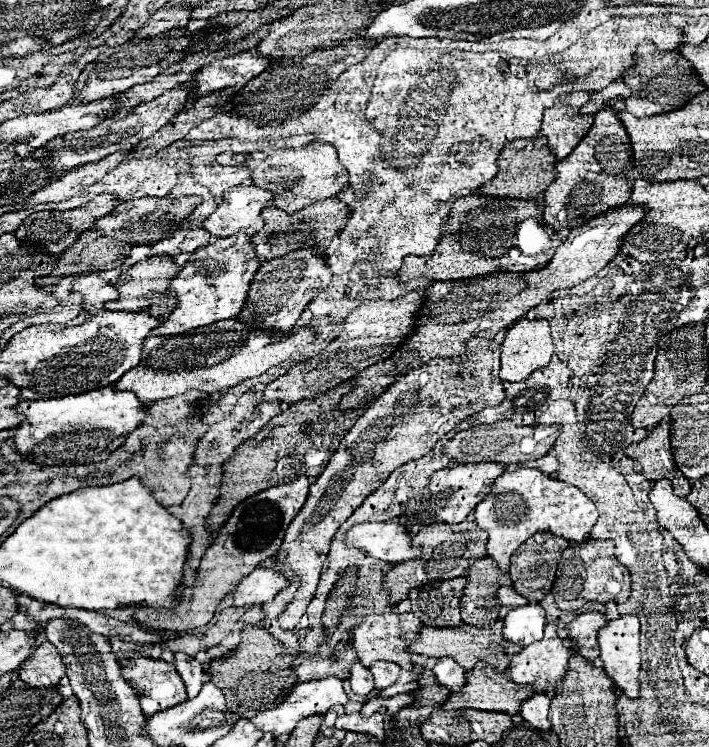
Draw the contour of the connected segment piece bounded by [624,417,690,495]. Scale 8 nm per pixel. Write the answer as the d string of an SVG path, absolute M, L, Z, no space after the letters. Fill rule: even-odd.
M668 417L664 421L660 421L660 425L656 425L640 443L628 445L624 453L641 464L642 469L638 469L638 471L652 483L656 481L656 477L658 479L666 477L666 479L670 479L676 495L690 493L690 481L678 471L676 463L672 463L672 459L670 459L672 450L668 445Z

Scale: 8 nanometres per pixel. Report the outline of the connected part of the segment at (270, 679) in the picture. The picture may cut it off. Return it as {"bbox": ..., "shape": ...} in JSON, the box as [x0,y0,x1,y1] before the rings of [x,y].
{"bbox":[208,627,300,719],"shape":[[[246,627],[242,631],[242,643],[240,647],[222,659],[216,659],[210,663],[208,673],[212,677],[212,683],[216,683],[224,695],[228,707],[238,713],[244,719],[256,717],[258,711],[266,709],[266,705],[276,705],[292,687],[296,687],[298,677],[294,673],[296,657],[300,651],[286,649],[274,635],[270,635],[262,627]]]}

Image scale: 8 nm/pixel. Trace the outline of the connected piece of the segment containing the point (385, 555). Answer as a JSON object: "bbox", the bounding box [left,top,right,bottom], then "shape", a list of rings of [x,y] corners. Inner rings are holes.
{"bbox":[344,521,422,563],"shape":[[[398,521],[356,525],[348,531],[344,541],[390,563],[410,561],[422,553],[422,547],[412,543],[410,531]]]}

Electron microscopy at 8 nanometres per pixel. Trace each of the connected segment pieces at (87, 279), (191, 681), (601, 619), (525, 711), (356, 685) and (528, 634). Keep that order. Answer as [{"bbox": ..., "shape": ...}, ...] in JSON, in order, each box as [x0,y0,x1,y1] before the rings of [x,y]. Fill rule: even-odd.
[{"bbox":[74,275,118,313],"shape":[[[90,275],[78,277],[74,281],[74,291],[84,295],[84,307],[86,311],[92,311],[92,313],[100,311],[106,301],[118,299],[118,291],[114,285],[106,285],[98,277],[90,277]]]},{"bbox":[174,653,202,697],"shape":[[[176,653],[174,657],[176,657],[174,667],[186,685],[188,697],[196,697],[202,687],[202,665],[194,657],[184,655],[184,653]]]},{"bbox":[566,611,608,661],"shape":[[[586,611],[586,613],[578,615],[572,623],[566,625],[568,631],[570,631],[570,639],[578,643],[580,655],[586,657],[588,661],[592,661],[600,655],[598,631],[600,631],[600,627],[604,627],[604,623],[608,623],[604,613]]]},{"bbox":[520,693,550,731],"shape":[[[536,693],[534,697],[526,699],[522,703],[520,715],[524,721],[528,721],[534,729],[538,731],[548,731],[550,721],[548,721],[548,709],[550,709],[550,697],[544,693]]]},{"bbox":[350,663,374,697],"shape":[[[356,663],[352,667],[352,675],[350,675],[350,683],[352,683],[352,689],[354,693],[366,697],[370,691],[374,691],[374,679],[372,679],[372,673],[368,667],[364,667],[362,663]]]},{"bbox":[504,605,546,645],"shape":[[[540,605],[516,607],[504,619],[504,637],[516,645],[530,645],[542,639],[546,615]]]}]

